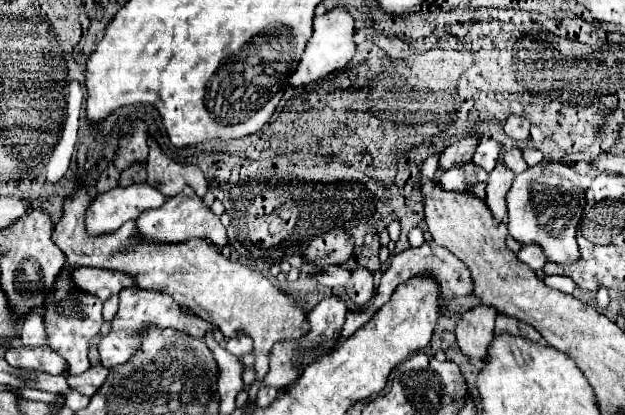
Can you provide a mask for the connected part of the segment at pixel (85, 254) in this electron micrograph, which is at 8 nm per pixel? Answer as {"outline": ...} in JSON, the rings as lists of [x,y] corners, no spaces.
{"outline":[[[77,183],[73,195],[63,203],[63,217],[59,223],[55,223],[53,241],[67,255],[67,263],[127,273],[135,279],[139,289],[171,295],[177,303],[189,307],[201,319],[219,327],[225,337],[251,335],[255,341],[255,357],[259,357],[255,361],[255,381],[265,379],[269,371],[269,359],[265,353],[269,353],[275,343],[297,341],[309,333],[307,311],[301,307],[297,295],[279,289],[263,273],[225,257],[205,239],[193,237],[181,243],[137,239],[135,221],[127,221],[113,233],[89,235],[85,227],[85,215],[91,203],[93,199],[89,197],[89,189],[83,183]]]}

